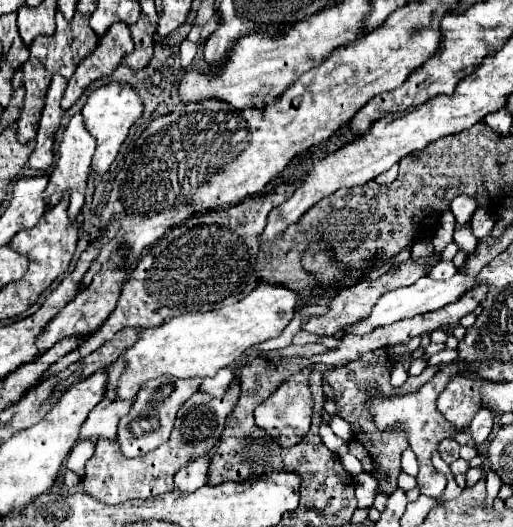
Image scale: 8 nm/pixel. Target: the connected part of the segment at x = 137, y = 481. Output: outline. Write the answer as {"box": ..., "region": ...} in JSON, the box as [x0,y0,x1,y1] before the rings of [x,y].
{"box":[80,379,240,505],"region":[[[238,379],[230,385],[230,389],[226,391],[226,395],[222,399],[214,399],[210,395],[200,395],[200,393],[192,395],[178,411],[168,443],[164,443],[162,447],[158,447],[146,455],[140,455],[136,459],[126,459],[118,447],[118,441],[100,439],[96,443],[96,453],[86,463],[86,473],[80,481],[84,493],[94,495],[96,499],[102,499],[104,503],[118,505],[124,501],[150,499],[150,497],[172,491],[174,489],[172,479],[174,479],[176,471],[186,467],[186,463],[206,455],[210,449],[214,449],[218,445],[222,429],[224,429],[224,421],[230,415],[230,411],[236,407],[238,395],[240,395]]]}

